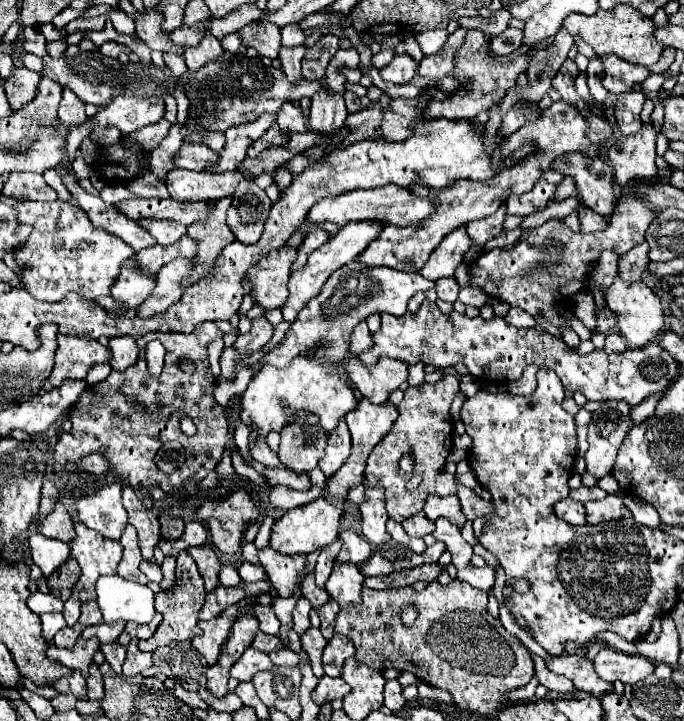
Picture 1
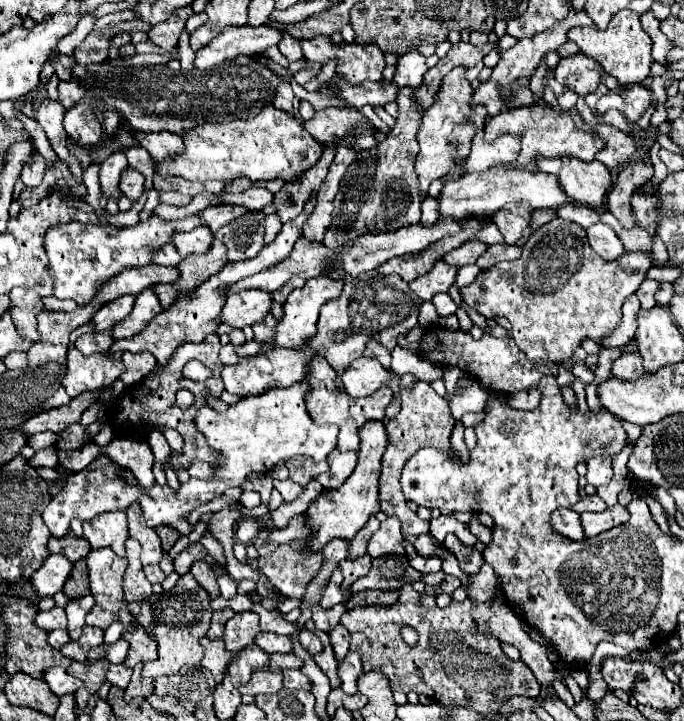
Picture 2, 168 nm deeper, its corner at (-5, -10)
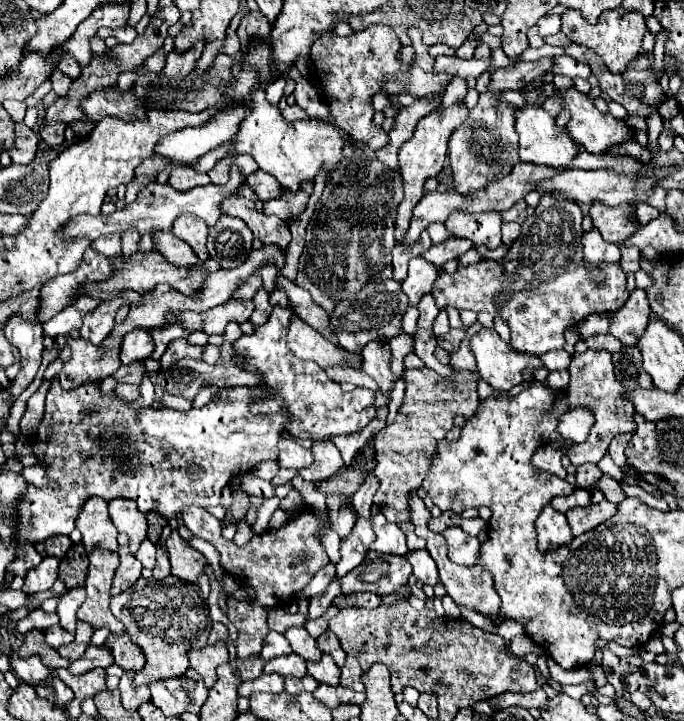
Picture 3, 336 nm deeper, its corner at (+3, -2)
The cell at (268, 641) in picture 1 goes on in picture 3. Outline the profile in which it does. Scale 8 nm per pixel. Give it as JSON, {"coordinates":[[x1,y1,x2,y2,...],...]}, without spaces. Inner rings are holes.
{"coordinates":[[296,653,284,655,280,659,272,659,266,663,264,673,278,673,282,677,304,677,306,675,306,663]]}

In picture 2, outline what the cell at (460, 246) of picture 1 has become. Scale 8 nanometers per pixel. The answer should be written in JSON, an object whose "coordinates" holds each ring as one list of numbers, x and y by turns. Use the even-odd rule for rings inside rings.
{"coordinates":[[440,259,432,271,428,271,428,275,420,277,420,279,414,279,410,283,410,289,424,301,432,299,436,293,444,293,448,291,452,285,454,285,454,279,456,279,456,265,450,265,446,263,444,259]]}

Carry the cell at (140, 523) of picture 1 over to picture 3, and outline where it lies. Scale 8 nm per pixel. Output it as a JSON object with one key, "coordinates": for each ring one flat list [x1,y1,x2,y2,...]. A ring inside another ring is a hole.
{"coordinates":[[112,499,108,503,110,521,120,533,126,533,130,539,130,553,136,553,140,543,146,539,146,515,138,511,132,499]]}

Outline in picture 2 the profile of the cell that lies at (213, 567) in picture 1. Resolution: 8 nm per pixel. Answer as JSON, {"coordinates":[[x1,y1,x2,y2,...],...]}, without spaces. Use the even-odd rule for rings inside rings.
{"coordinates":[[196,561,190,569,190,573,194,575,194,579,198,579,198,583,210,593,212,599,216,599,220,595,220,589,218,589,218,581,216,581,216,571,212,569,210,563,206,561]]}

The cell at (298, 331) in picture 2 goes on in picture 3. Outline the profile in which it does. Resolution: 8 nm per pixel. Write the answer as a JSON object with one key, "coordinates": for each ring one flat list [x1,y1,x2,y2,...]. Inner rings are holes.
{"coordinates":[[274,307,268,323,256,327,254,335,250,335,250,337,242,335,234,343,234,355,242,357,244,369,260,371,262,385,268,389,274,389,278,393,274,399,256,399,252,403,252,415,286,411,288,423,284,423,284,429,296,439,324,441,334,435,360,433,376,417,376,409,372,407,374,391,356,387,354,391,346,393,340,389,338,383,328,379,328,375,322,367,318,367,312,361,296,359,284,343,292,315,294,315,292,307,286,307,286,309]]}

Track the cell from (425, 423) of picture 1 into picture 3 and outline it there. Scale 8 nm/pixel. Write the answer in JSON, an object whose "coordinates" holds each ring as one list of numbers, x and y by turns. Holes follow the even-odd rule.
{"coordinates":[[422,367,404,373,406,397,392,425,386,425,376,433,376,475,380,487,374,495,374,503,390,523,408,521,408,487,420,487,436,453,436,445,446,437,454,425,456,415,470,419,478,407,478,375,472,371,458,371,444,379,436,371]]}

